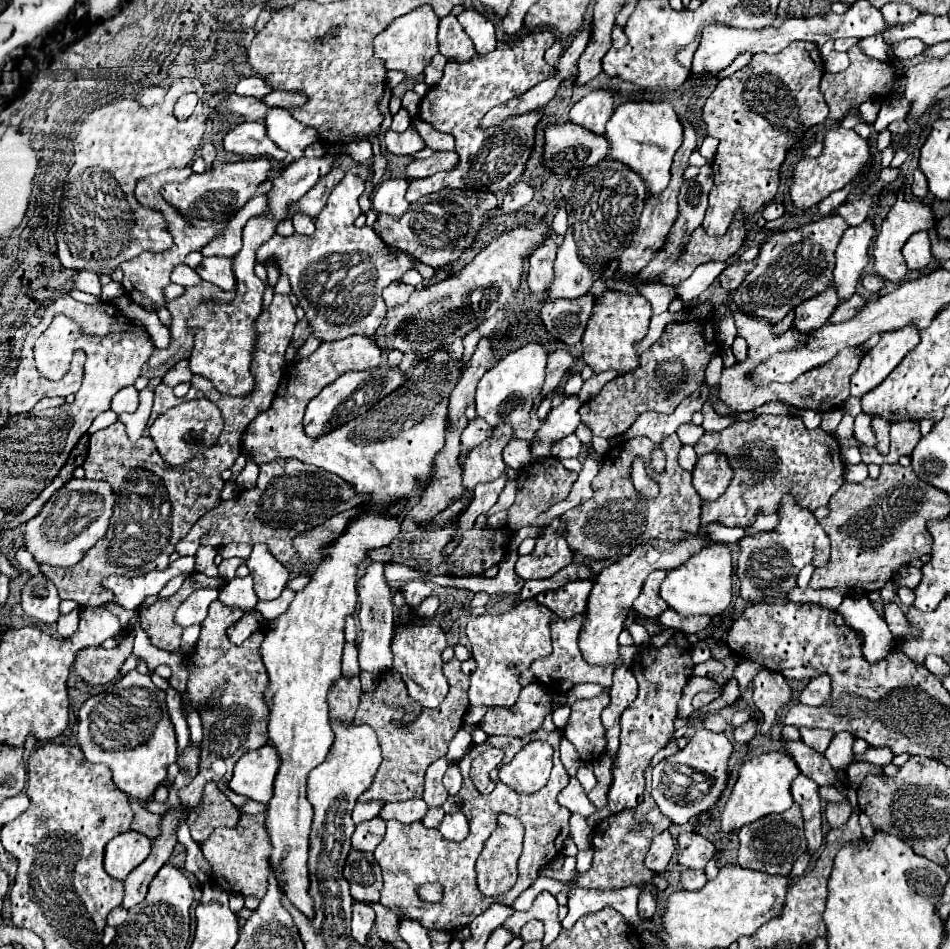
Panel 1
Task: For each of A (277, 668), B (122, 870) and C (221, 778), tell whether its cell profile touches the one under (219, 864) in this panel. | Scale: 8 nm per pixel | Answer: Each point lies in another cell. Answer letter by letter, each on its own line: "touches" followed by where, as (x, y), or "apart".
A: touches (269, 838)
B: apart
C: apart

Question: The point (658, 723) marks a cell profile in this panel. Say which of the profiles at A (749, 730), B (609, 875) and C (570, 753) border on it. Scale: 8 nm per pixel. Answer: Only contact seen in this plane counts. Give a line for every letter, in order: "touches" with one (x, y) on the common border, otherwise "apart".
A: apart
B: touches (631, 807)
C: apart

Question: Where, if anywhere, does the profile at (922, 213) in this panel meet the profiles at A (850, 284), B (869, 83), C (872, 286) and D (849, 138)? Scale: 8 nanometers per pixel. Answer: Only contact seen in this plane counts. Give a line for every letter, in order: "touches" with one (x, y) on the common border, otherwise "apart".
A: touches (871, 247)
B: apart
C: touches (881, 276)
D: apart

